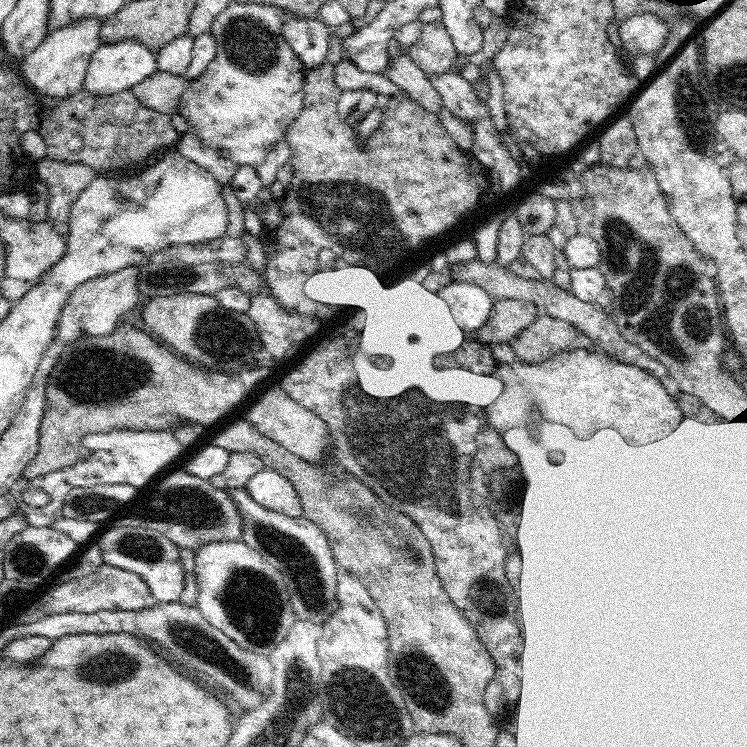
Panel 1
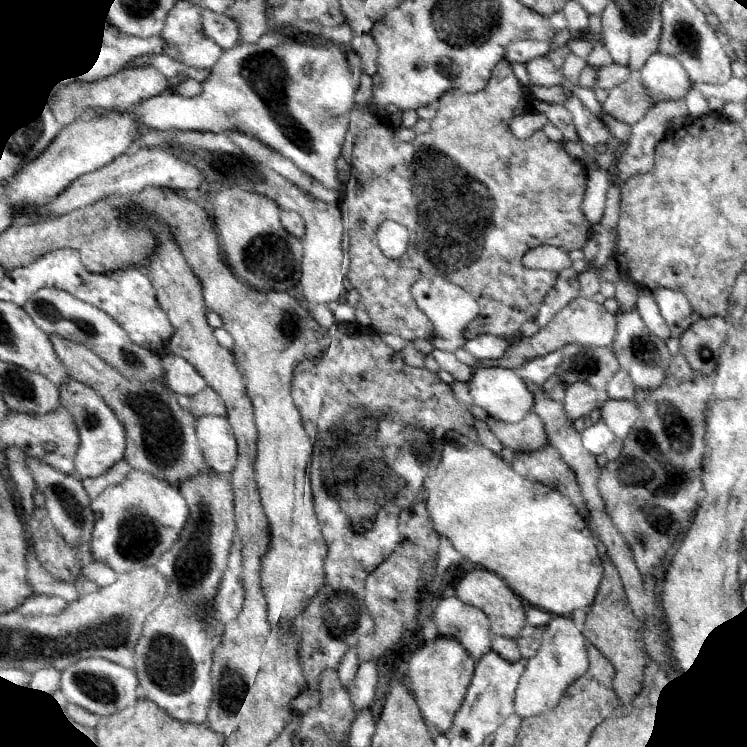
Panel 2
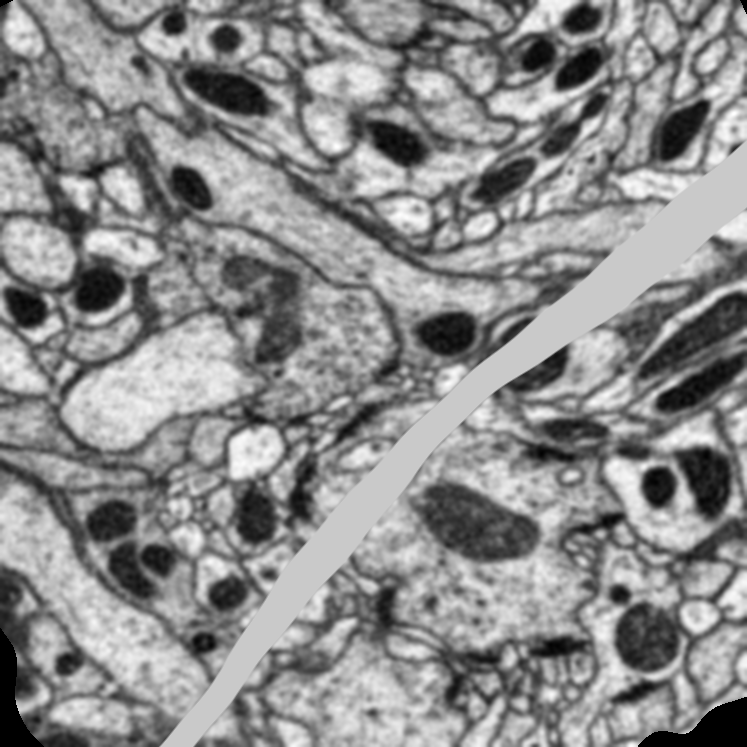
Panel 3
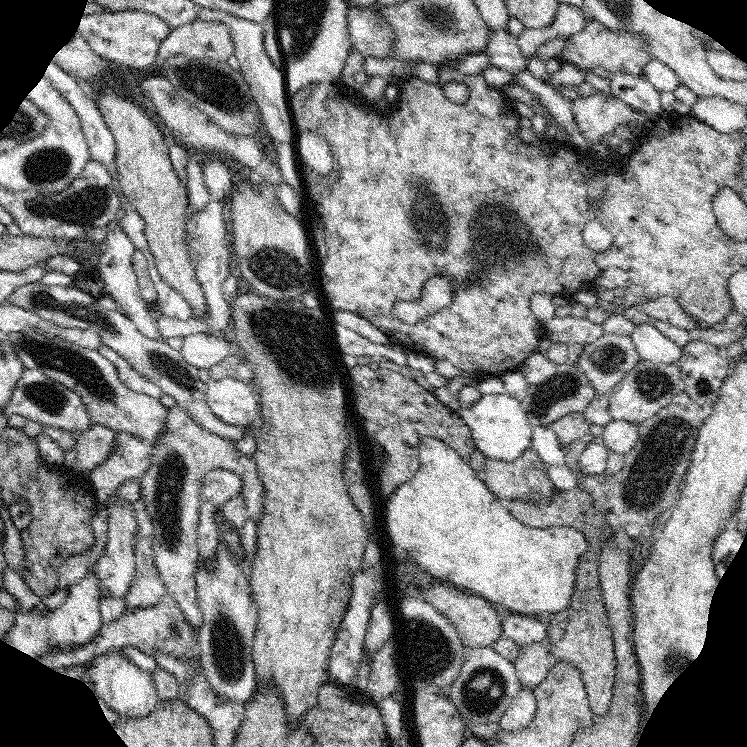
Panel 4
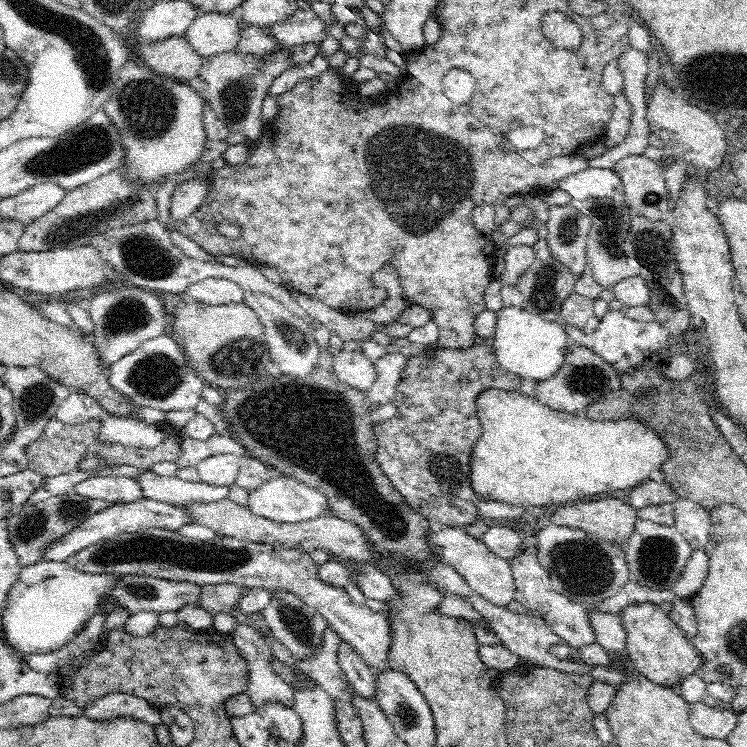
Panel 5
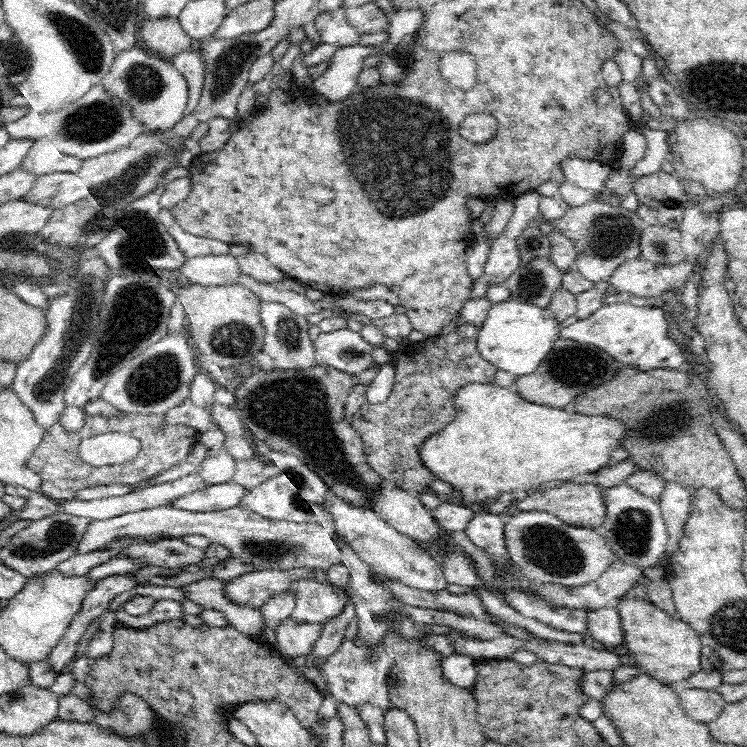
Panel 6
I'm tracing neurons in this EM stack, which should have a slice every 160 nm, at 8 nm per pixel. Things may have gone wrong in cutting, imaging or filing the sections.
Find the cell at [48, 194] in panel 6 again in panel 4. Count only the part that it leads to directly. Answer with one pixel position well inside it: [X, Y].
[175, 12]

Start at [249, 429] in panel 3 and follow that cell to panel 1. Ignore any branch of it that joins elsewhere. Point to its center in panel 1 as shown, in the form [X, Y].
[462, 307]

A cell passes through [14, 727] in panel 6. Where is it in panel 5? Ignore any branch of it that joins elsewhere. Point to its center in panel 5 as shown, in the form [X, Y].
[25, 709]

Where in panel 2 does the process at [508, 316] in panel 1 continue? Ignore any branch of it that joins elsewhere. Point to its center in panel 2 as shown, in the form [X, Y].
[528, 434]

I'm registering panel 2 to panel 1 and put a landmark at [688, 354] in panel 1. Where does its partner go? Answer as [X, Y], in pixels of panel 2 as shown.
[645, 543]

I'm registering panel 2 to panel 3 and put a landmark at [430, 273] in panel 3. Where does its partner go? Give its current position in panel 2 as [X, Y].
[246, 391]

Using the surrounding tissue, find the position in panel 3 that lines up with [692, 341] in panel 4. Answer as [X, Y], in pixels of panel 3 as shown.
[266, 664]

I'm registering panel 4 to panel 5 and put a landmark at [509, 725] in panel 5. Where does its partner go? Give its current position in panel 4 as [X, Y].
[305, 735]

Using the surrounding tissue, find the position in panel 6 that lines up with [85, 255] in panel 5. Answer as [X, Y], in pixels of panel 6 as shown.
[92, 252]

